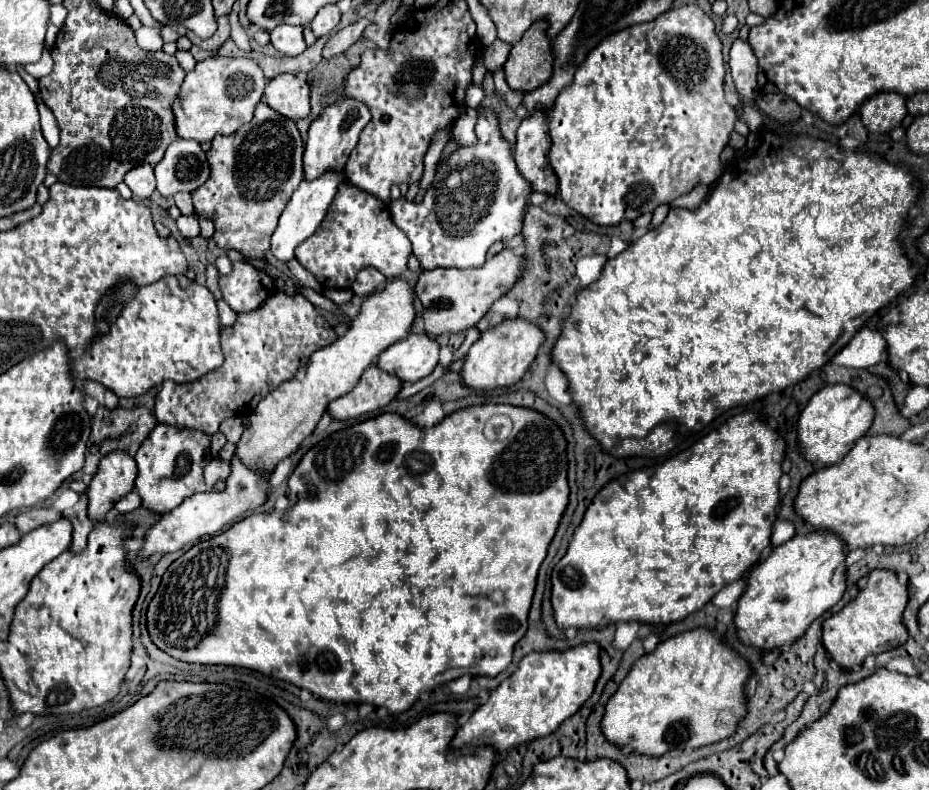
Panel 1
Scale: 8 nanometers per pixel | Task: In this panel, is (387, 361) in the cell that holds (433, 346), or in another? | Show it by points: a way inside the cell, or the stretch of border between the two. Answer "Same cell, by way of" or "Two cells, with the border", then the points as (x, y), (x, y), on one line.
Same cell, by way of (420, 349)

